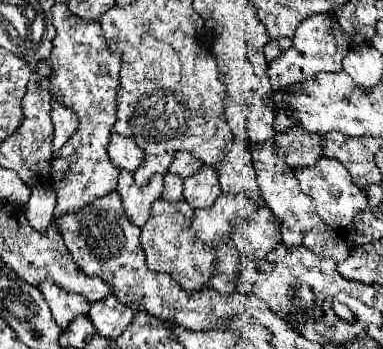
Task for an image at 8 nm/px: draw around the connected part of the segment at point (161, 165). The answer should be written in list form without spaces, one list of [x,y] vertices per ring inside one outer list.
[[[165,153],[165,155],[145,155],[145,159],[141,161],[141,165],[137,167],[137,171],[133,173],[135,183],[137,185],[147,185],[147,181],[151,179],[151,175],[161,173],[165,175],[169,165],[173,161],[173,153]]]

